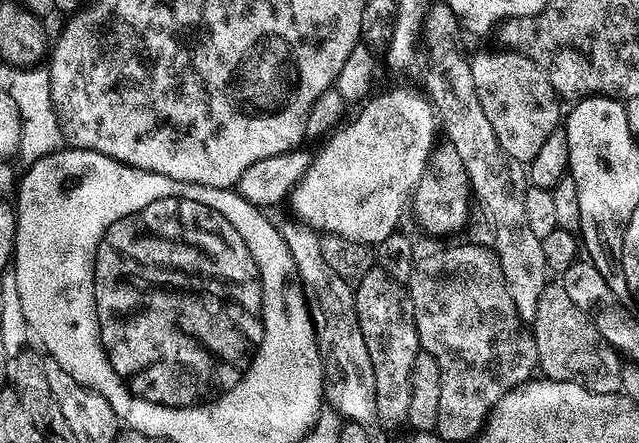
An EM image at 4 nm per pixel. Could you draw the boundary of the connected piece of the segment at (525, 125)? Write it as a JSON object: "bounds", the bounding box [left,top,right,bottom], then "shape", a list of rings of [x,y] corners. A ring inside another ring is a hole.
{"bounds":[470,53,560,163],"shape":[[[478,53],[470,57],[472,83],[476,87],[476,99],[484,107],[484,116],[488,119],[500,147],[512,155],[512,159],[528,163],[536,159],[541,145],[560,127],[557,91],[548,83],[544,71],[532,63],[523,53]]]}

